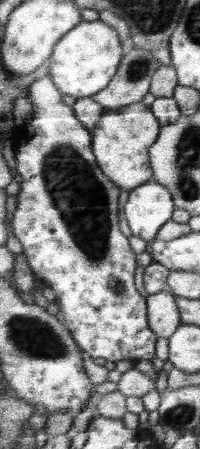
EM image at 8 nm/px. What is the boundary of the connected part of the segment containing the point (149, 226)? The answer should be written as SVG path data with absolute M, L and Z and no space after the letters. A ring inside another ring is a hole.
M150 179L129 191L124 217L131 234L150 243L172 219L174 211L176 203L170 190L161 182Z

